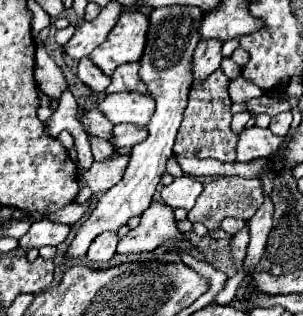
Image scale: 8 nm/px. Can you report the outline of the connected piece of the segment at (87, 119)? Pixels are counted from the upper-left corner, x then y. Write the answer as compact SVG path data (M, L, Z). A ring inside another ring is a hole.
M90 109L84 113L84 121L82 121L82 127L86 133L96 133L96 137L102 137L106 141L112 143L112 123L106 121L104 115L96 113L96 109Z

